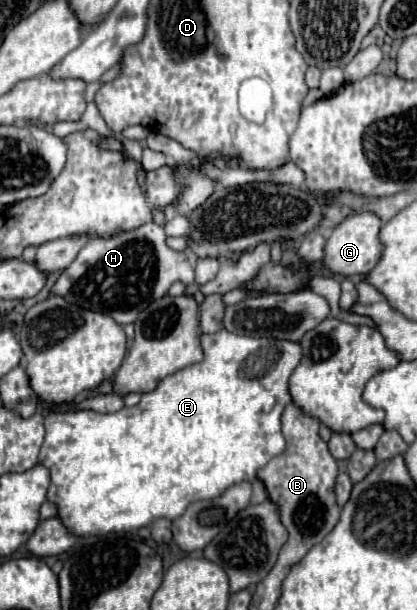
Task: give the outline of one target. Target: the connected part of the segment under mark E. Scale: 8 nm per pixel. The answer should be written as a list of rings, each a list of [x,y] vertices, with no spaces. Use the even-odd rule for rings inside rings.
[[[220,330],[216,334],[204,334],[202,336],[202,348],[204,348],[204,360],[192,366],[186,366],[172,376],[166,376],[164,380],[158,382],[156,390],[142,394],[138,406],[124,406],[122,410],[114,414],[100,414],[94,410],[76,410],[76,412],[66,412],[66,414],[48,414],[44,420],[46,426],[46,438],[44,438],[44,450],[40,450],[38,464],[44,464],[50,470],[50,486],[48,486],[48,502],[52,502],[58,508],[58,518],[64,518],[64,526],[68,530],[76,530],[80,538],[86,536],[104,536],[110,532],[134,532],[144,526],[150,526],[156,518],[168,518],[174,520],[180,514],[184,514],[186,506],[204,500],[204,498],[216,498],[220,496],[226,488],[238,484],[238,482],[254,482],[258,468],[268,464],[274,456],[282,454],[286,448],[282,430],[280,430],[280,416],[286,404],[292,402],[288,394],[288,378],[298,366],[302,358],[302,348],[296,342],[288,340],[274,340],[274,338],[250,338],[250,336],[240,336],[232,334],[228,330]]]

